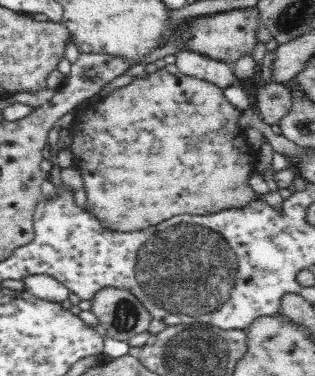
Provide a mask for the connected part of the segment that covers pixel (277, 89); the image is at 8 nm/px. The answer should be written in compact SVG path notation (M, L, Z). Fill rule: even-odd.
M270 83L256 89L256 107L264 122L270 126L280 123L290 113L293 97L287 84Z

